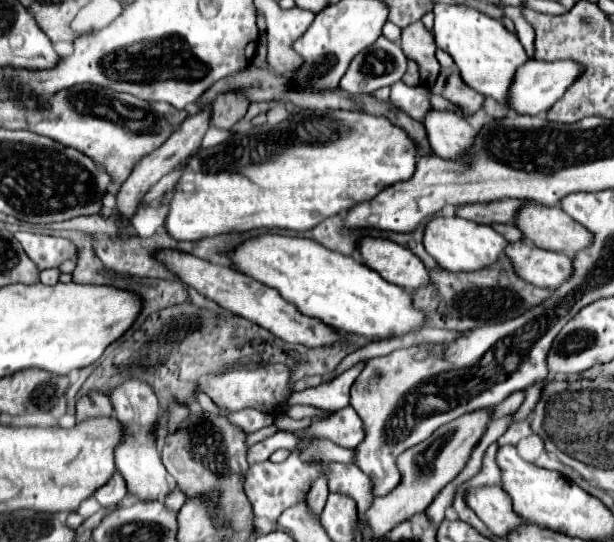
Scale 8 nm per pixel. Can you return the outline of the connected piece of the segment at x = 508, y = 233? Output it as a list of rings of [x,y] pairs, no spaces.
[[[492,224],[492,228],[494,228],[498,234],[502,234],[508,242],[516,242],[516,240],[522,238],[520,230],[518,230],[514,224]]]

